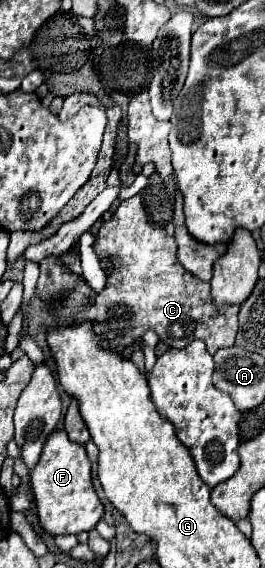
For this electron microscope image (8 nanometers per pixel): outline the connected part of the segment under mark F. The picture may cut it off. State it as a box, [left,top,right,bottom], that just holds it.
[31,431,103,535]

